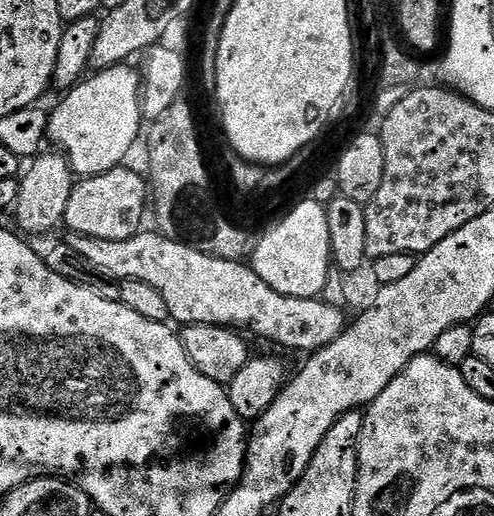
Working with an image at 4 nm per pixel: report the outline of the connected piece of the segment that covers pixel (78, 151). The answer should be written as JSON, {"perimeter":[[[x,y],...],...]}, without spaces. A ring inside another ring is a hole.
{"perimeter":[[[122,63],[113,69],[102,69],[86,76],[80,85],[73,86],[64,94],[57,110],[49,113],[49,136],[69,158],[74,174],[84,179],[103,175],[118,168],[121,161],[133,149],[137,136],[142,136],[143,114],[141,90],[143,77],[132,69],[132,64]]]}

